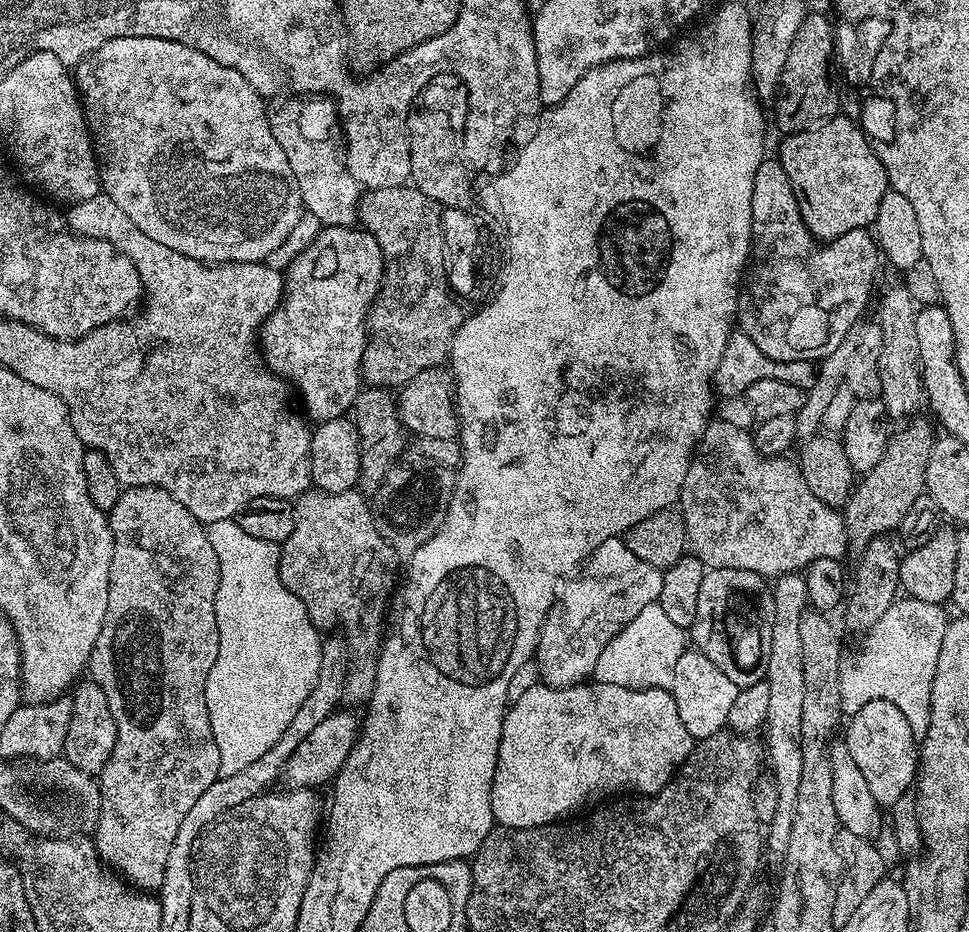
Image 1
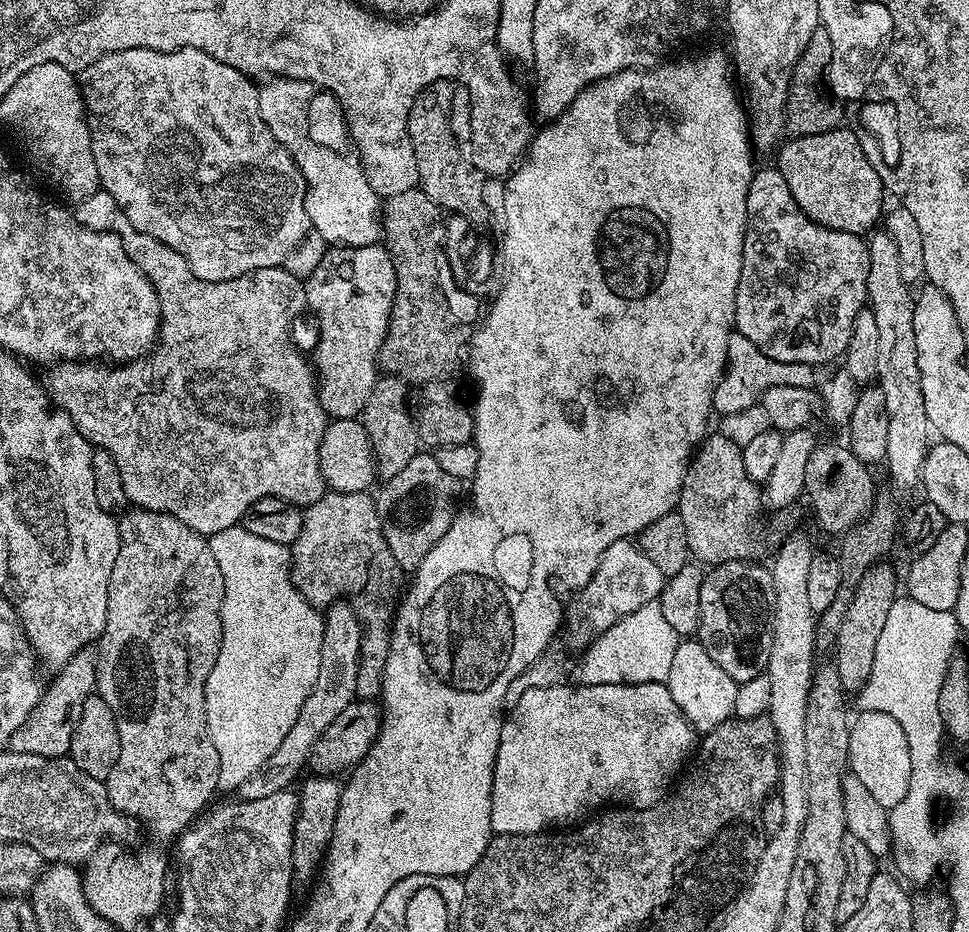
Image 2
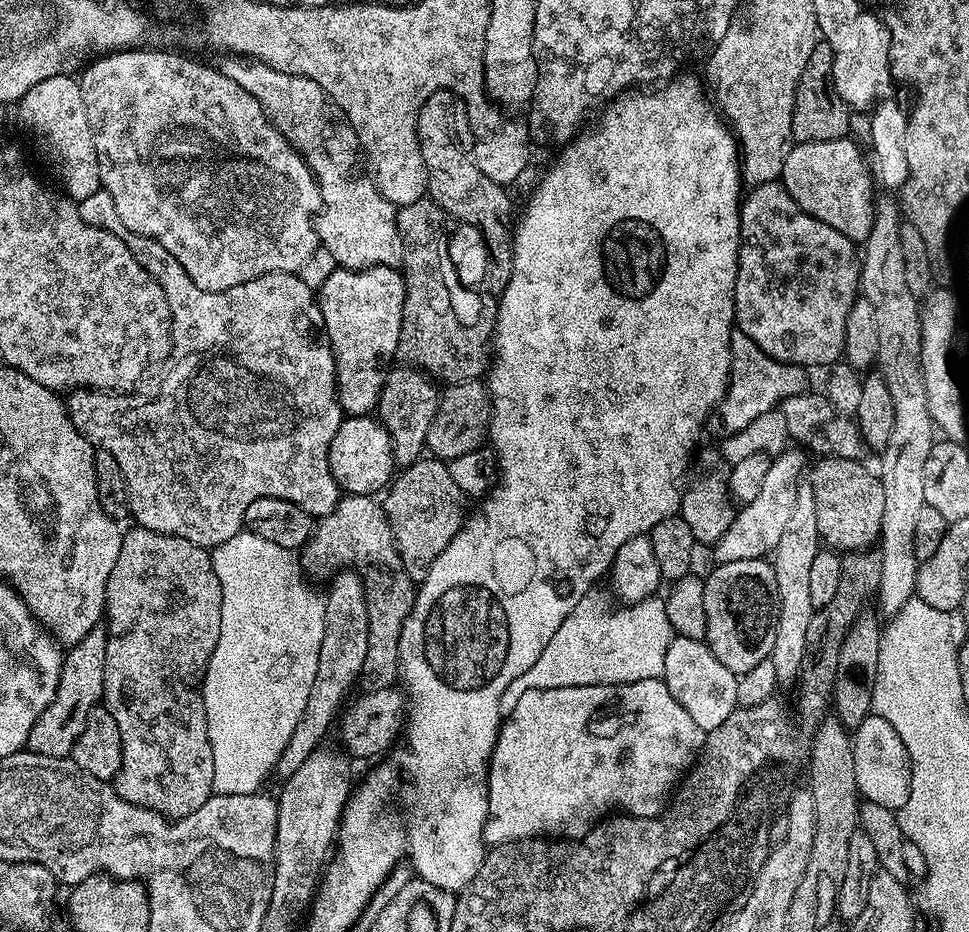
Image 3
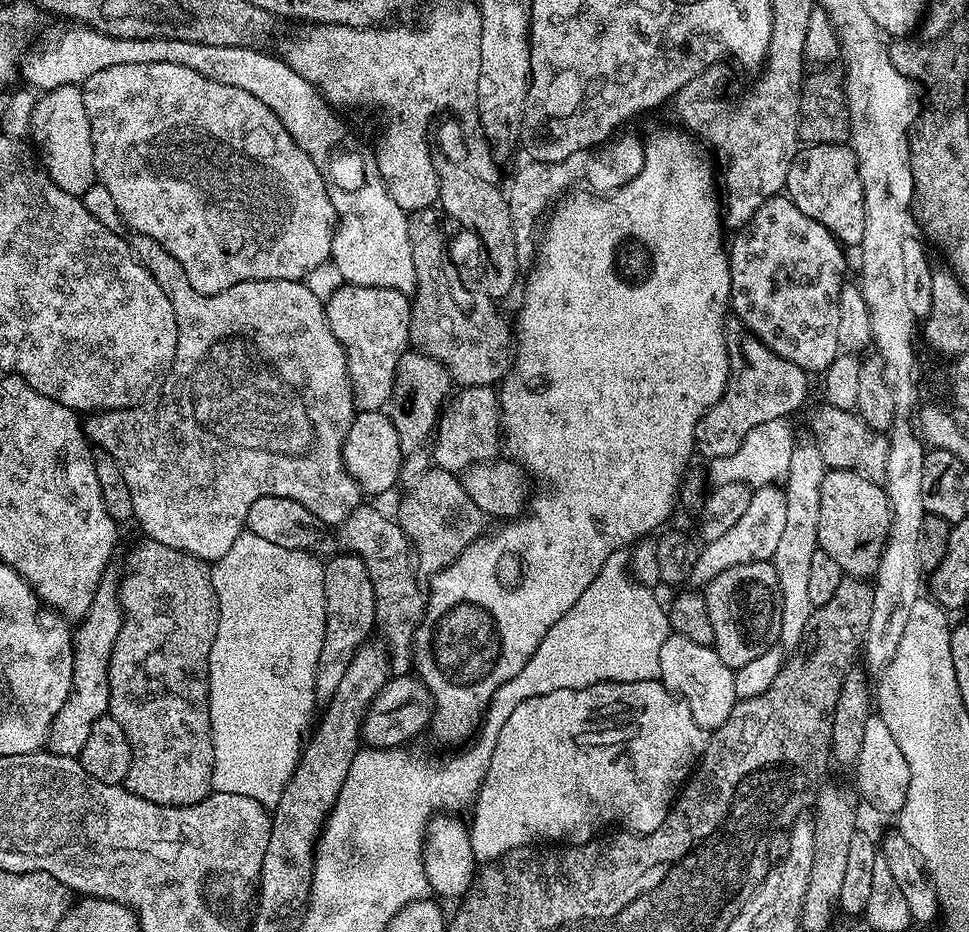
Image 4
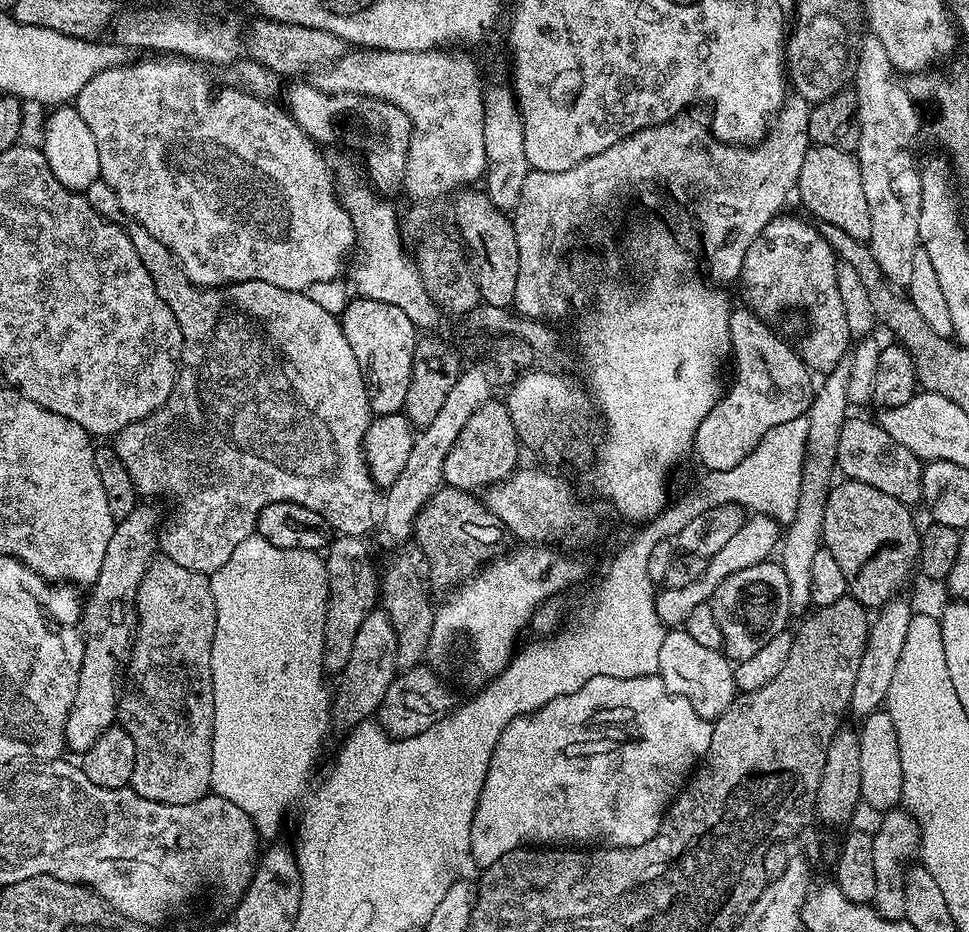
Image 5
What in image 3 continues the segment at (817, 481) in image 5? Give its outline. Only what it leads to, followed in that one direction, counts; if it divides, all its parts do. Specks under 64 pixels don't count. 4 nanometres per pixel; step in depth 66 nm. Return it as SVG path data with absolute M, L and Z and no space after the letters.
M802 482L798 496L795 499L794 513L781 535L781 541L772 553L771 566L778 585L779 606L778 626L772 647L771 660L774 662L774 671L777 674L777 685L795 685L800 678L802 658L806 654L806 633L810 626L815 608L808 592L811 565L816 553L820 550L820 535L817 533L817 511L815 509L814 494L811 483Z

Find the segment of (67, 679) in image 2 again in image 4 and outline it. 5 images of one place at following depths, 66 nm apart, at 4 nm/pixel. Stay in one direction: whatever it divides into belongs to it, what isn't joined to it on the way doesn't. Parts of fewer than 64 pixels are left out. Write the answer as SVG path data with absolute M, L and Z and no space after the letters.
M109 566L104 571L94 594L94 602L90 602L90 610L86 610L72 633L72 692L62 702L62 708L58 710L58 714L54 714L54 722L48 728L46 748L56 756L79 757L82 746L86 746L86 738L90 738L94 722L98 722L98 718L107 713L110 698L110 654L124 621L124 611L120 609L120 577L121 573L115 572L115 567Z

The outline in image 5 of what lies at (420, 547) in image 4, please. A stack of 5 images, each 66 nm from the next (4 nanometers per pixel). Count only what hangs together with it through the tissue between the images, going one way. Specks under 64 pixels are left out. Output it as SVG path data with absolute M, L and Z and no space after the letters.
M441 486L416 516L414 544L422 550L431 579L443 590L451 590L476 575L493 559L495 548L503 549L504 524L471 492Z

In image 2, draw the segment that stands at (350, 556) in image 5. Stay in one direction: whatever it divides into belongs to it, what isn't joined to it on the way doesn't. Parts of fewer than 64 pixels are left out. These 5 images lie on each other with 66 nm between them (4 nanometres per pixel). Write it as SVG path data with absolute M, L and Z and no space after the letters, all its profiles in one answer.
M337 602L326 609L323 617L322 658L318 662L318 678L314 678L314 686L310 686L310 694L306 694L306 702L302 702L302 710L294 726L290 726L290 734L282 738L282 746L270 754L268 761L256 769L256 773L246 782L242 782L238 789L239 799L270 798L270 794L289 791L301 779L300 771L305 771L318 738L322 738L330 722L334 722L334 718L338 718L338 714L342 714L342 710L346 710L346 706L357 699L358 658L362 642L358 614L354 614L351 604Z

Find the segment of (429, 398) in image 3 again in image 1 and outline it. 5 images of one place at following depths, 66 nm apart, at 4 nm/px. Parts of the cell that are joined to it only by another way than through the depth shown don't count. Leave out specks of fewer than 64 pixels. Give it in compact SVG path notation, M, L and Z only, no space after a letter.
M365 387L358 394L354 409L354 419L360 439L360 482L359 491L372 498L380 491L384 479L393 464L404 455L406 429L400 420L398 400L387 388Z

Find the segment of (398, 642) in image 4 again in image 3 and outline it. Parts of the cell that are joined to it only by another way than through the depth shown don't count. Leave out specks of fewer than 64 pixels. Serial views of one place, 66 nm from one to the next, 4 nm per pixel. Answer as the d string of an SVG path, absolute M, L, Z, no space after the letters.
M341 495L334 510L315 521L312 536L304 543L299 557L300 565L313 581L327 581L345 570L354 571L362 578L368 615L368 645L358 684L366 692L393 687L400 671L398 642L402 626L414 606L417 585L404 568L383 507L370 496Z

